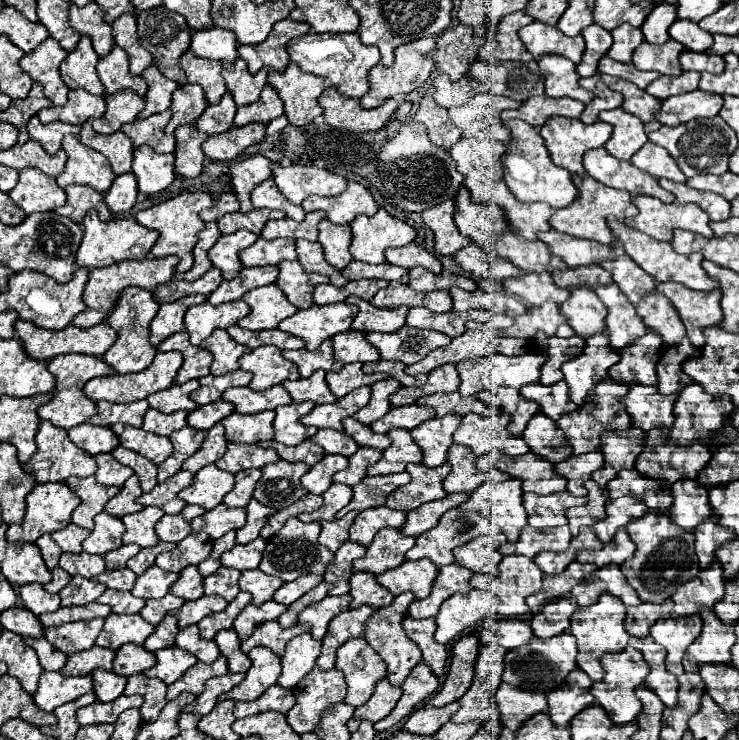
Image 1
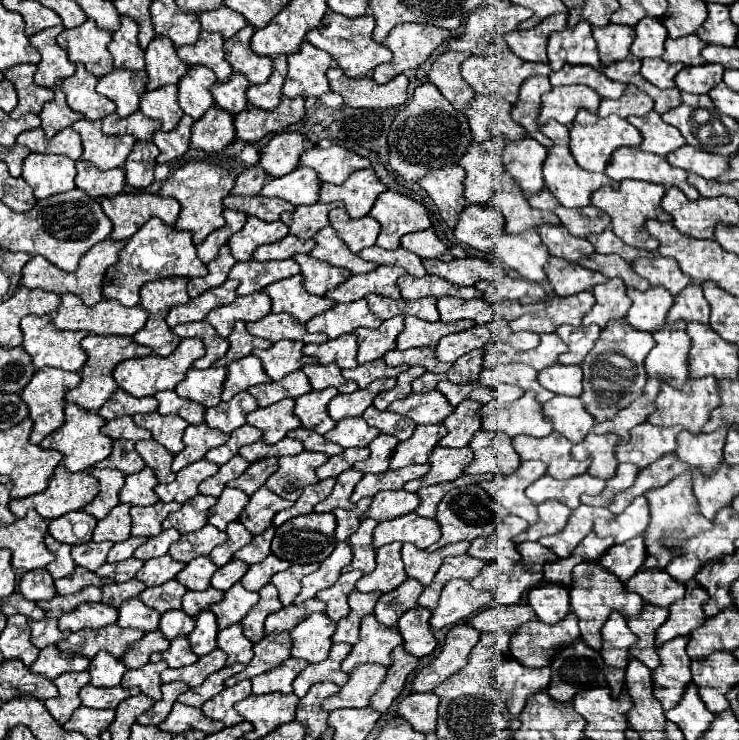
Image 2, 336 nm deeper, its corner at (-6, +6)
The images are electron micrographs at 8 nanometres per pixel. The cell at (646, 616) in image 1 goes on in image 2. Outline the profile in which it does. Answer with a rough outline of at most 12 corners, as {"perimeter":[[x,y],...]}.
{"perimeter":[[640,570],[626,582],[644,602],[670,606],[686,592],[664,570]]}

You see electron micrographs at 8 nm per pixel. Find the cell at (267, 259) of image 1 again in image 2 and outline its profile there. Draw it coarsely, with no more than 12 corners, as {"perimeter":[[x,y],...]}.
{"perimeter":[[286,238],[254,250],[254,260],[286,260],[310,252],[314,240]]}

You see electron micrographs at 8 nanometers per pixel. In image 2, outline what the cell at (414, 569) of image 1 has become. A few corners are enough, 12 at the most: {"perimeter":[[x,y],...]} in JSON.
{"perimeter":[[468,542],[434,552],[402,544],[410,578],[428,586],[444,558],[466,554]]}

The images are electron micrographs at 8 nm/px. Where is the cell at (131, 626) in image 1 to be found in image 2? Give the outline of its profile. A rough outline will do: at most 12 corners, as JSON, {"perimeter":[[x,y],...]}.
{"perimeter":[[140,598],[118,608],[120,628],[154,632],[160,612]]}

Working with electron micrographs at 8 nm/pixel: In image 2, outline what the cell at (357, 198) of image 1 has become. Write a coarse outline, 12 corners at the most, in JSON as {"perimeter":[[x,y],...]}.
{"perimeter":[[374,170],[322,184],[320,202],[344,202],[350,218],[370,212],[386,190]]}

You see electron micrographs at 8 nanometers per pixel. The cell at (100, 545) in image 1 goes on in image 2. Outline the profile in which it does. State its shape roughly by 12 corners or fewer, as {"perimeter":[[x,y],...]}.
{"perimeter":[[118,504],[94,528],[94,542],[130,538],[130,504]]}

